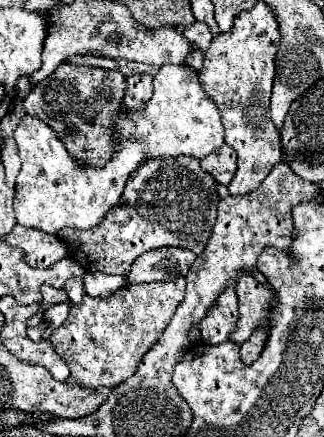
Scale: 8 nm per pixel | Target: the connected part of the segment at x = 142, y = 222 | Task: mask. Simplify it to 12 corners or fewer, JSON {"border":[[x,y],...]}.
{"border":[[148,158],[92,230],[62,230],[86,272],[126,276],[156,248],[202,254],[216,180]]}

